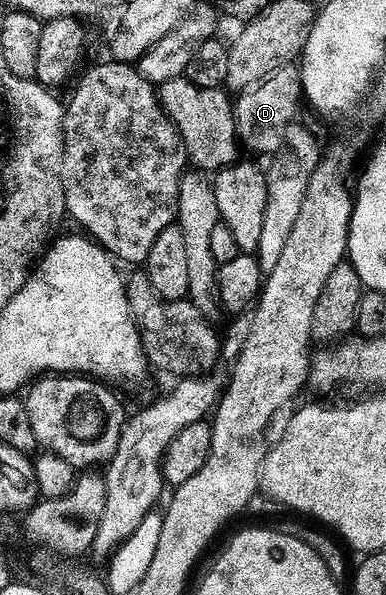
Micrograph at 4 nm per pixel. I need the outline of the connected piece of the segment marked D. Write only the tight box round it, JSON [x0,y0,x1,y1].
[234,67,304,153]

